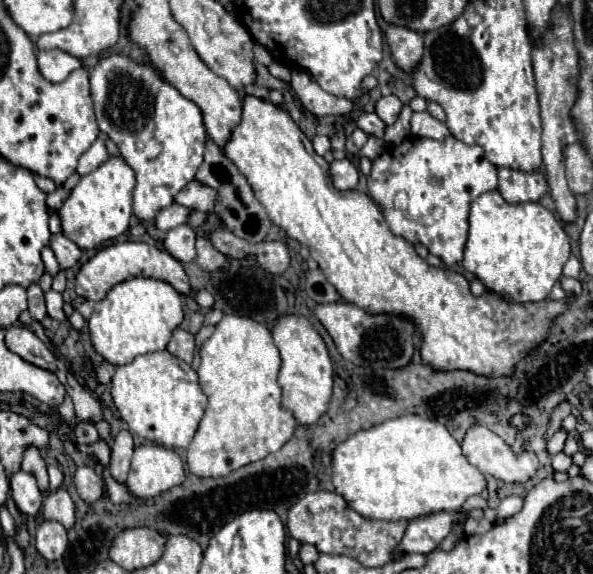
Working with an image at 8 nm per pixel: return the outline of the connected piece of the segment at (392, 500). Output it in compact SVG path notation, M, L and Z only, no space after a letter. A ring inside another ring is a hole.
M416 414L398 416L368 430L358 430L340 442L332 452L332 484L352 510L372 520L412 520L432 512L452 512L460 508L468 496L480 494L486 488L484 476L466 460L460 442L454 440L444 424Z

